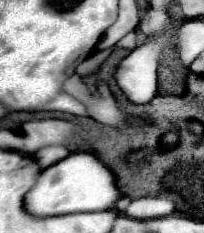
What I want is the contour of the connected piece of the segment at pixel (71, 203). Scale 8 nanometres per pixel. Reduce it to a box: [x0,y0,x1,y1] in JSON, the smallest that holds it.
[26,153,122,215]

